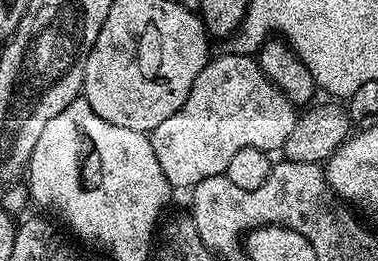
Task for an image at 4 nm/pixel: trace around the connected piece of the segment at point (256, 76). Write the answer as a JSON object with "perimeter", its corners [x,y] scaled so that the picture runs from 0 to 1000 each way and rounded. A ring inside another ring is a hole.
{"perimeter":[[[611,195],[590,218],[574,218],[548,234],[529,287],[519,287],[519,318],[508,318],[508,349],[497,349],[497,379],[487,379],[481,406],[392,517],[402,579],[413,579],[423,655],[463,728],[500,732],[540,686],[590,674],[603,621],[622,602],[624,579],[646,579],[646,563],[743,575],[762,517],[772,517],[772,487],[783,487],[794,444],[783,406],[714,314],[709,287],[698,287],[669,215]]]}

